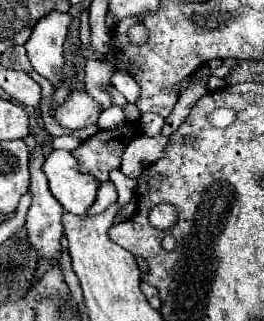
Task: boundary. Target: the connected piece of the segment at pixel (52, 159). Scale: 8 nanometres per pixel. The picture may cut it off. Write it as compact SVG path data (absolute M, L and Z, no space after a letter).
M53 150L43 162L43 172L57 202L71 214L85 214L95 202L97 182L77 168L77 160L67 150Z

